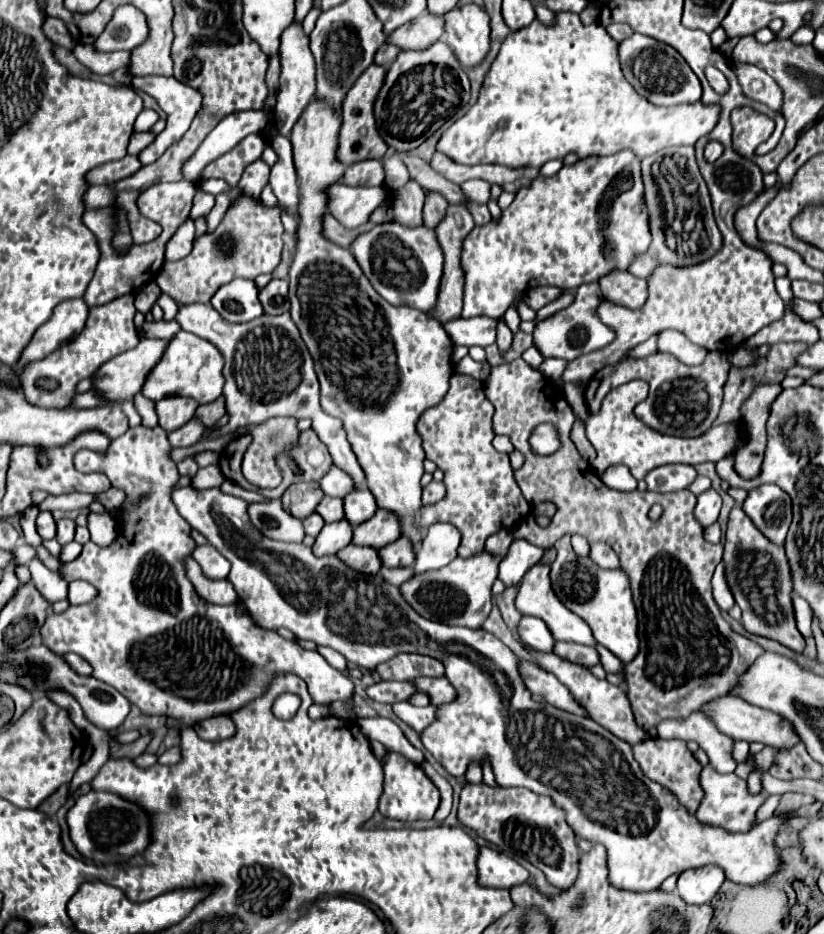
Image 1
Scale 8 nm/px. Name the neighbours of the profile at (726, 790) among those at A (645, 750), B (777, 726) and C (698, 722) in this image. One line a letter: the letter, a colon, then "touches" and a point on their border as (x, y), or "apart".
A: touches (702, 789)
B: apart
C: touches (719, 771)

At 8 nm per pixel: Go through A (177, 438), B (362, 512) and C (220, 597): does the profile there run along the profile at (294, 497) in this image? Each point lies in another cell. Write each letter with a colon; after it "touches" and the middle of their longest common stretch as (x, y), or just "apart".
A: apart
B: apart
C: apart

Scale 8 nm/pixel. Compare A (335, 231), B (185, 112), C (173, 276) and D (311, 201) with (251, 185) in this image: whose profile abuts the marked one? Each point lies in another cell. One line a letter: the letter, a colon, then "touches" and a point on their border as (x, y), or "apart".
A: apart
B: apart
C: touches (249, 196)
D: apart

